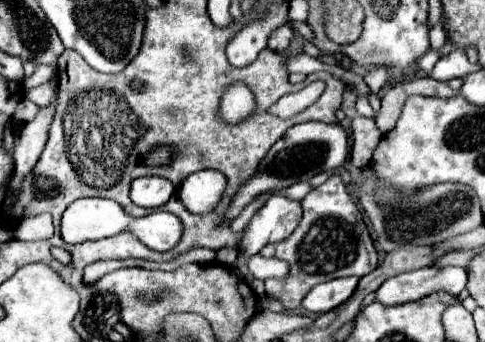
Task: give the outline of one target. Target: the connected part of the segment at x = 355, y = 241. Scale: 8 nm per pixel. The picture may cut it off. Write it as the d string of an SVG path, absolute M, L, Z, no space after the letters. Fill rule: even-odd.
M338 174L330 176L322 186L310 190L302 204L302 220L294 230L292 238L264 246L260 256L280 258L290 264L290 276L286 280L266 280L266 294L278 300L284 310L294 310L300 306L302 298L310 292L312 286L344 276L366 276L378 266L378 254L372 244L370 232L362 220L360 208L354 204L346 186ZM318 222L318 238L306 238L310 228Z

